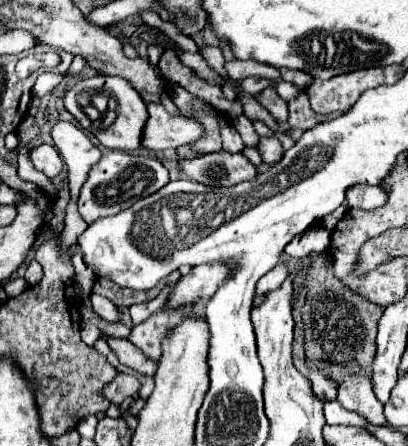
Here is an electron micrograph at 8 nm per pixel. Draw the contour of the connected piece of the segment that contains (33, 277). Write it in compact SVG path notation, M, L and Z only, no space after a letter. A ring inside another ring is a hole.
M30 261L28 269L26 269L26 275L24 275L26 283L28 283L28 285L36 285L36 283L40 281L40 275L42 275L42 271L40 271L40 263L38 263L38 261Z

